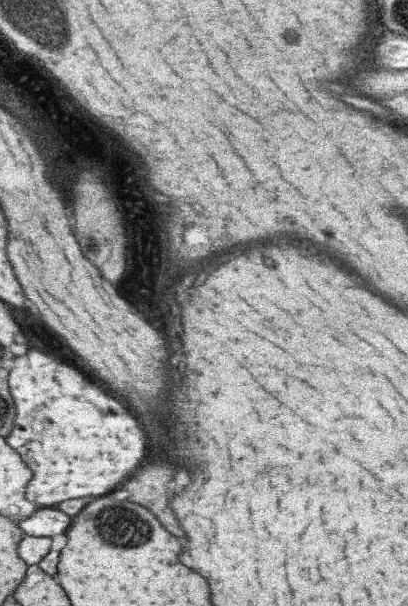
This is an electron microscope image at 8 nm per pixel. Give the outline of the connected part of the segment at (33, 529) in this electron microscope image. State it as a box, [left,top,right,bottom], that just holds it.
[20,509,70,538]

